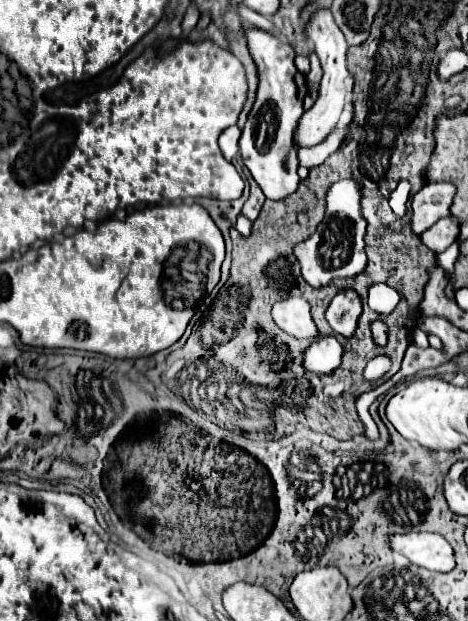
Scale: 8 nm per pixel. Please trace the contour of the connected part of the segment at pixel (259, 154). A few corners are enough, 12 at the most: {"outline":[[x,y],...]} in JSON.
{"outline":[[243,29],[259,85],[239,139],[265,197],[299,185],[307,89],[279,35]]}

